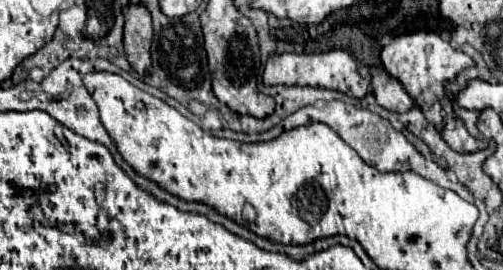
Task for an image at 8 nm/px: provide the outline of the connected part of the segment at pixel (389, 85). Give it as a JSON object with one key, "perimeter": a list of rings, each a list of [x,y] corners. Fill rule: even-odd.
{"perimeter":[[[372,68],[372,92],[378,104],[386,110],[408,112],[414,106],[412,98],[408,104],[408,92],[404,86],[396,78],[390,78],[382,68]]]}

